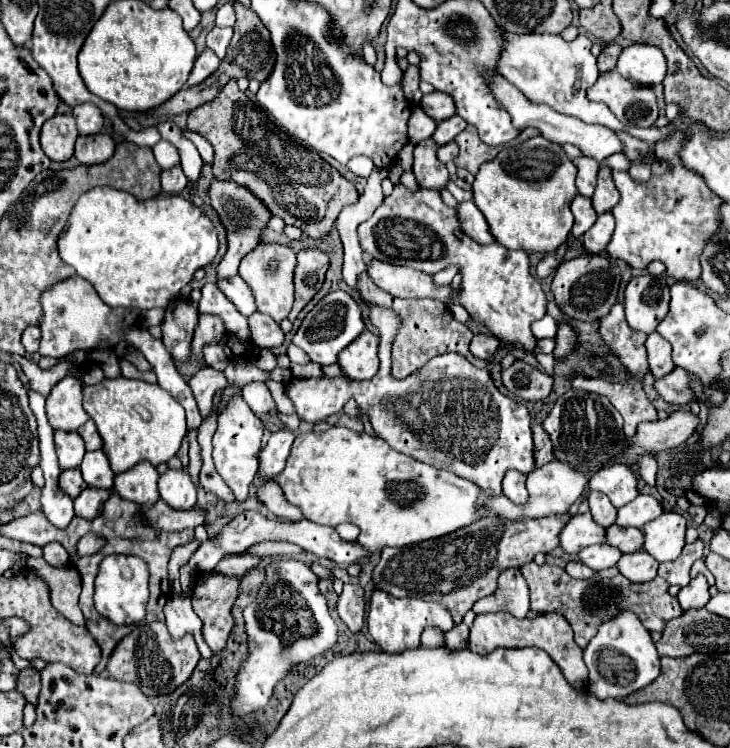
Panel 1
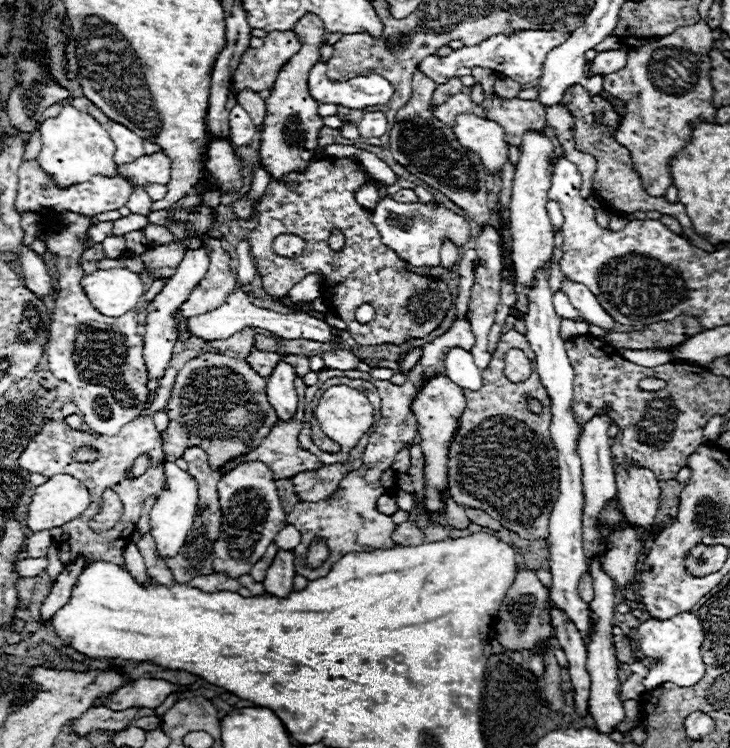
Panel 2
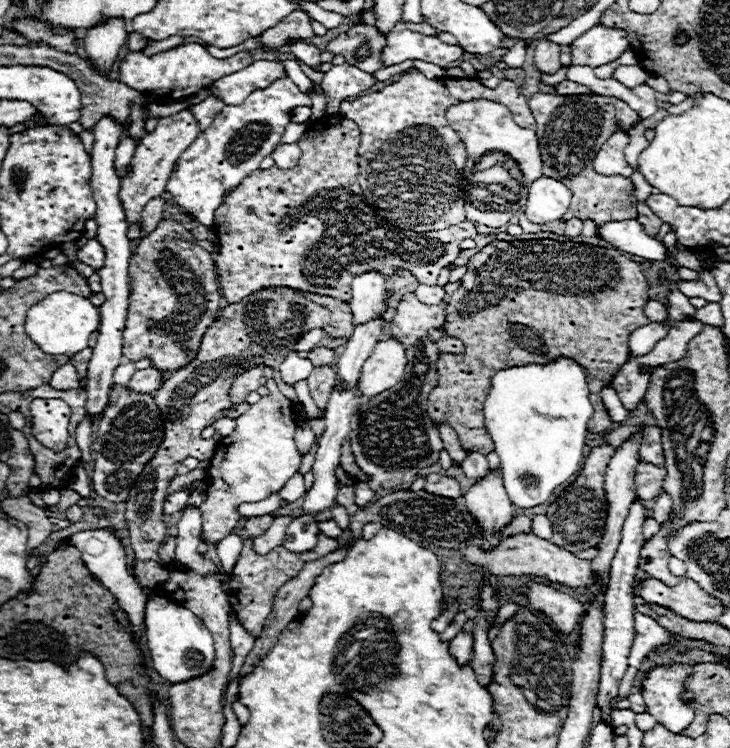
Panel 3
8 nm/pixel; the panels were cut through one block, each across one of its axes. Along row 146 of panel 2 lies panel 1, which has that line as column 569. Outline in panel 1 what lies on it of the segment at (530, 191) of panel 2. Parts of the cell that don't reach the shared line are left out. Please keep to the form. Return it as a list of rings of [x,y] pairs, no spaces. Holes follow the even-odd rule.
[[[590,512],[576,514],[560,532],[560,546],[572,556],[586,546],[602,542],[606,542],[606,530],[592,520]]]

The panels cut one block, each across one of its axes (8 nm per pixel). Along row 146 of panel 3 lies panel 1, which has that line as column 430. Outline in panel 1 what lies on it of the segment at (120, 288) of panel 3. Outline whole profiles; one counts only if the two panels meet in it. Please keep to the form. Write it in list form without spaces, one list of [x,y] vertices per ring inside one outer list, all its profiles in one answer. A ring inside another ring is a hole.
[[[444,92],[424,94],[422,100],[420,100],[420,106],[422,106],[422,110],[424,110],[430,118],[434,118],[436,122],[442,122],[442,120],[450,118],[450,116],[454,116],[454,112],[456,112],[454,100],[452,100],[448,94],[444,94]]]

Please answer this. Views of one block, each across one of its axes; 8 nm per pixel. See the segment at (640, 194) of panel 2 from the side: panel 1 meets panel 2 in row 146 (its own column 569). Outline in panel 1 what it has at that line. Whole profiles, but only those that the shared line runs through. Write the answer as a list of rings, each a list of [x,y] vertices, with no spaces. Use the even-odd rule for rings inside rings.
[[[528,562],[528,566],[522,566],[520,572],[530,588],[530,610],[536,614],[544,612],[562,614],[572,626],[574,640],[580,648],[586,648],[586,644],[596,634],[600,624],[612,620],[622,610],[632,610],[640,618],[646,630],[658,630],[658,632],[664,630],[664,624],[668,620],[682,614],[678,598],[668,594],[668,582],[664,582],[664,578],[660,576],[644,584],[628,582],[628,578],[624,578],[622,574],[608,580],[594,580],[594,578],[574,580],[560,566],[550,566],[550,564],[538,566],[536,562]]]

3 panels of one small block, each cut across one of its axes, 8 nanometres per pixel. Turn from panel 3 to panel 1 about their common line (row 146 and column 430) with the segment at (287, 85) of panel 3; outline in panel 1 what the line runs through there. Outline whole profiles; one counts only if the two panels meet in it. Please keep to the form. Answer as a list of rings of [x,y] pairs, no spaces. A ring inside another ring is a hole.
[[[396,182],[390,196],[376,208],[370,220],[358,226],[358,240],[374,260],[416,268],[434,276],[450,264],[460,264],[460,300],[474,322],[486,326],[500,340],[522,344],[532,352],[536,338],[530,324],[546,314],[546,296],[540,282],[530,274],[530,260],[524,250],[506,250],[500,244],[482,246],[466,236],[456,210],[446,206],[436,190],[410,190]]]

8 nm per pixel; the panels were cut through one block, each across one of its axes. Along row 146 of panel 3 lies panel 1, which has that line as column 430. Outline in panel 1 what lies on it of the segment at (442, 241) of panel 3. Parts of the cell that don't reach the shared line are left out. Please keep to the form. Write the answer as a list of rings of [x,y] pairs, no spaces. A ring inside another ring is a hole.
[[[366,272],[360,276],[358,286],[360,286],[360,294],[362,294],[362,298],[366,302],[378,304],[378,306],[390,306],[390,308],[394,308],[400,314],[400,318],[404,318],[402,320],[402,328],[400,328],[400,332],[398,332],[398,336],[394,340],[394,346],[392,346],[392,376],[394,378],[410,376],[412,372],[420,370],[432,356],[438,356],[438,354],[444,354],[444,352],[458,352],[464,358],[468,358],[474,366],[486,368],[486,362],[474,358],[470,354],[470,350],[468,350],[468,344],[470,344],[470,340],[474,336],[472,330],[466,324],[458,322],[452,316],[450,308],[444,306],[442,302],[436,302],[436,300],[402,300],[402,298],[394,298],[388,292],[380,290],[372,282],[372,278],[368,278]]]

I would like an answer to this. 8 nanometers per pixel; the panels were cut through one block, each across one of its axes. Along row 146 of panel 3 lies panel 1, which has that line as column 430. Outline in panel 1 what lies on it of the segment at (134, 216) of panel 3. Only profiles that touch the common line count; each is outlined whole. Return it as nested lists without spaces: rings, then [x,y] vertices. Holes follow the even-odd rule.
[[[432,138],[418,142],[414,148],[414,174],[422,188],[442,190],[448,184],[448,170],[436,158],[436,150],[438,144]]]

